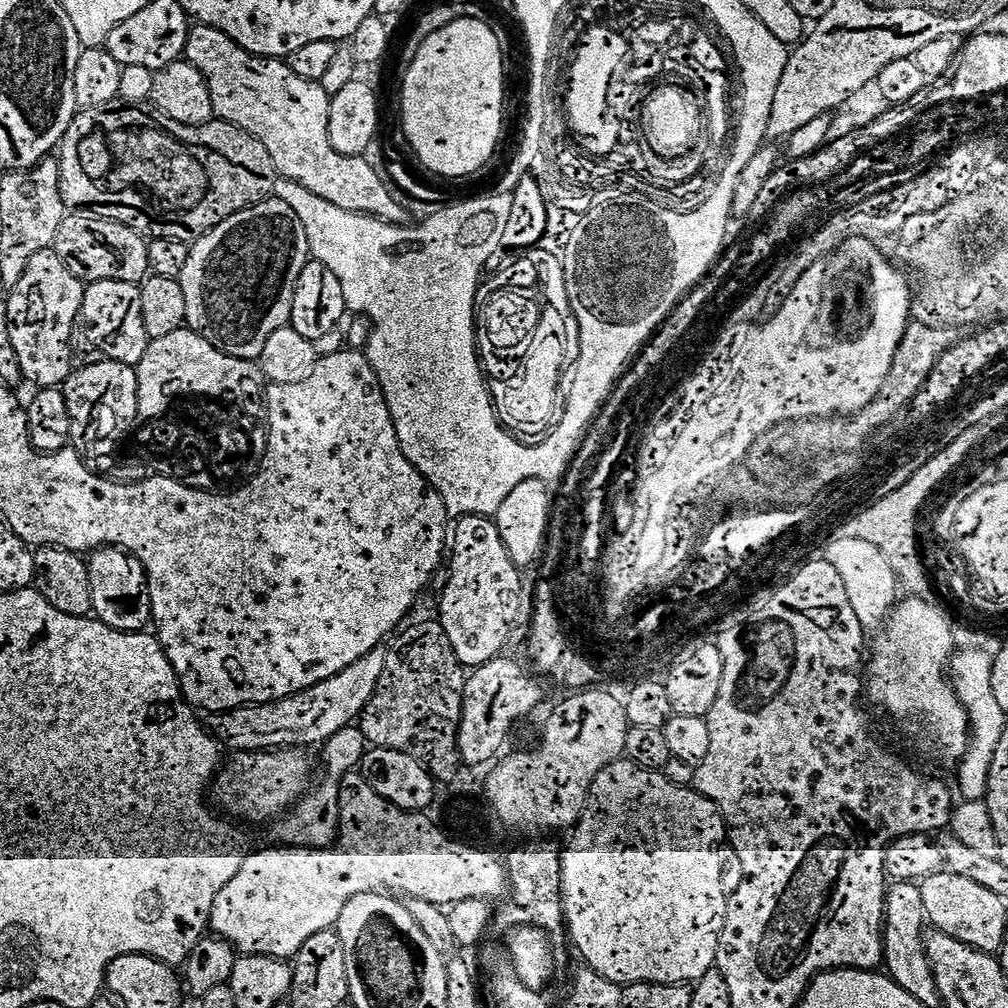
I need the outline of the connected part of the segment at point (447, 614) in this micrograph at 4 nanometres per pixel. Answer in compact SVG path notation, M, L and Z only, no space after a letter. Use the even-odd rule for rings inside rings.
M482 516L463 517L456 541L451 541L452 573L448 585L440 596L438 622L454 646L454 654L465 669L481 668L486 662L497 659L512 636L512 616L523 606L520 595L524 584L520 581L521 569L508 557L508 552L499 538L493 539L494 532L489 521Z

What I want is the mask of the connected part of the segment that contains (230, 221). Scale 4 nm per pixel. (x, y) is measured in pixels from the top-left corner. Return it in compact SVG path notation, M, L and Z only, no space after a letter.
M269 198L242 210L210 229L189 247L186 266L178 277L186 298L186 324L218 350L239 360L259 361L274 330L291 325L295 288L302 268L310 259L306 230L299 216L282 200Z

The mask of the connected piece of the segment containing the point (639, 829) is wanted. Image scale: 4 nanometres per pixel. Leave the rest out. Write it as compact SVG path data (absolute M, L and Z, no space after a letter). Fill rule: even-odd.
M621 758L603 768L592 783L588 803L580 813L580 821L571 829L570 836L572 841L569 842L568 849L563 849L561 859L564 923L575 951L580 951L580 956L589 969L619 986L638 983L691 985L715 969L718 942L720 935L724 933L730 892L729 889L724 889L724 860L720 857L720 843L725 843L726 829L722 814L714 801L706 799L695 787L672 784L663 771L651 772L648 768L640 768L627 758Z

